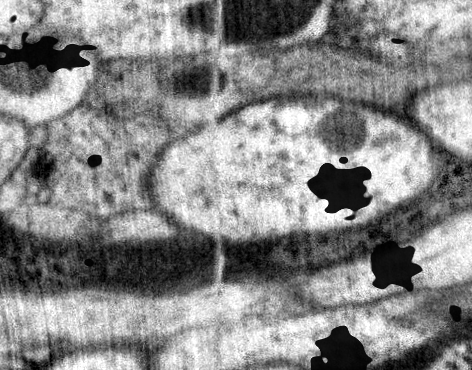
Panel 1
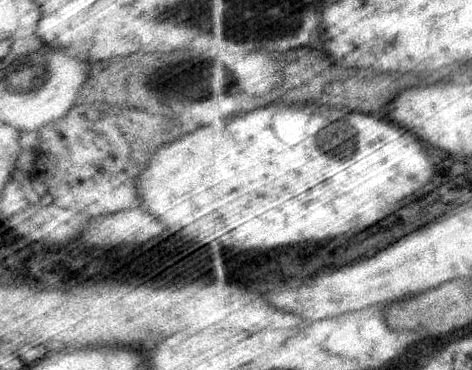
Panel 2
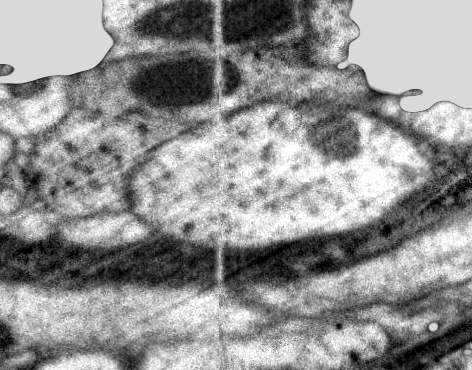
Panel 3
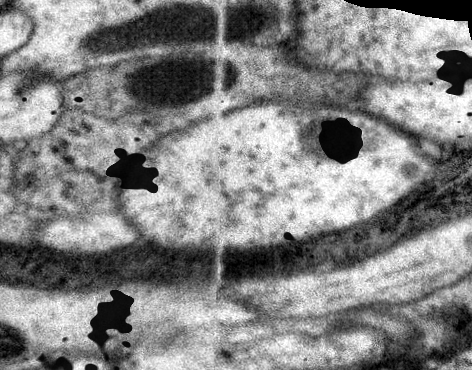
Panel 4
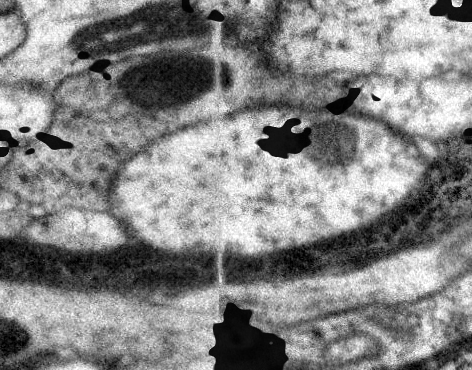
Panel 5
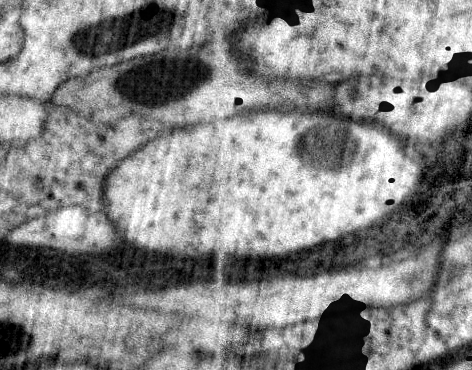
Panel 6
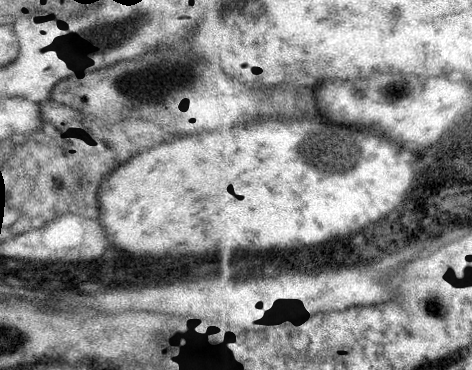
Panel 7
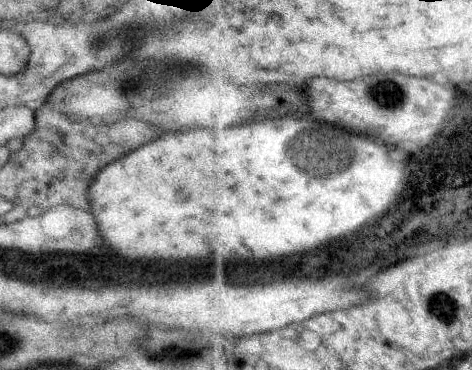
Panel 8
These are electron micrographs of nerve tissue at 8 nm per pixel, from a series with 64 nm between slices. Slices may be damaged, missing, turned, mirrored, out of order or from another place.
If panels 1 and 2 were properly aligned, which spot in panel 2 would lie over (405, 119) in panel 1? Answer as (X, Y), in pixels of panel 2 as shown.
(401, 121)

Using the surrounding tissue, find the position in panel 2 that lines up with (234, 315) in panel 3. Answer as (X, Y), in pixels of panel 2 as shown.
(241, 317)

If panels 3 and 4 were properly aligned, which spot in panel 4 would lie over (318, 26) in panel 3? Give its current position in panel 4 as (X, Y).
(321, 27)

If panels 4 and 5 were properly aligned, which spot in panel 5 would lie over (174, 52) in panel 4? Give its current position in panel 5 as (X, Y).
(172, 49)

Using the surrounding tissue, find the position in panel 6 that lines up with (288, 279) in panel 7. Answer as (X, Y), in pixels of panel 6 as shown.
(285, 283)

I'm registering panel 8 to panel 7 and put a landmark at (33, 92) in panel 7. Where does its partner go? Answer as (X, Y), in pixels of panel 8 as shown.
(34, 96)

